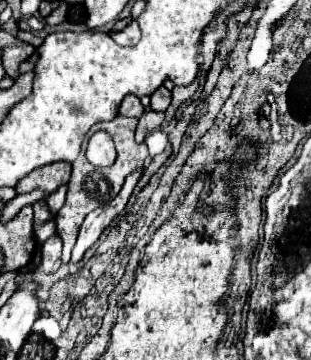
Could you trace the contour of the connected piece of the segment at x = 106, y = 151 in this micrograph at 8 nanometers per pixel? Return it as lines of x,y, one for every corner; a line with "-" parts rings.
102,130
96,132
88,142
86,157
94,167
112,165
116,159
116,147
111,136

